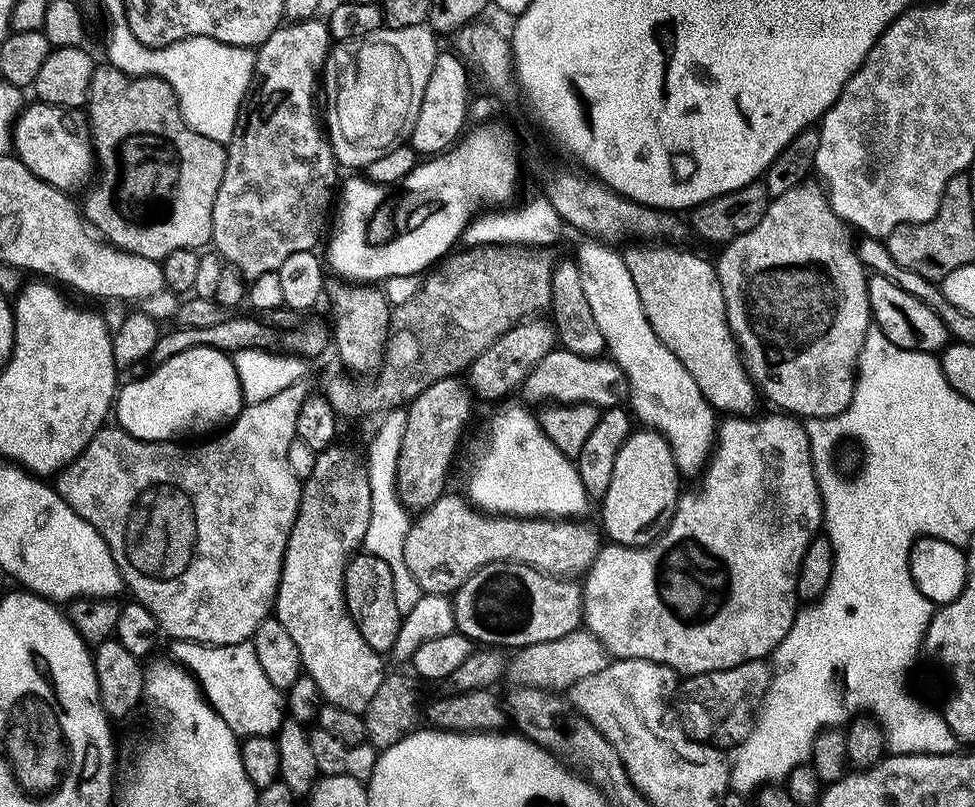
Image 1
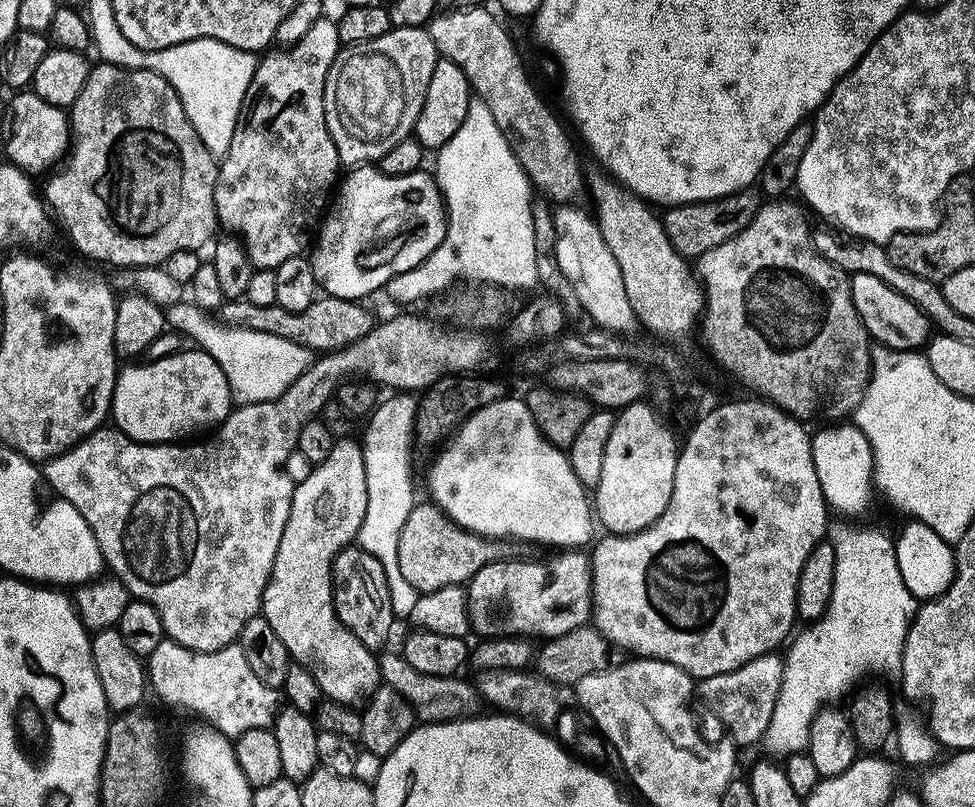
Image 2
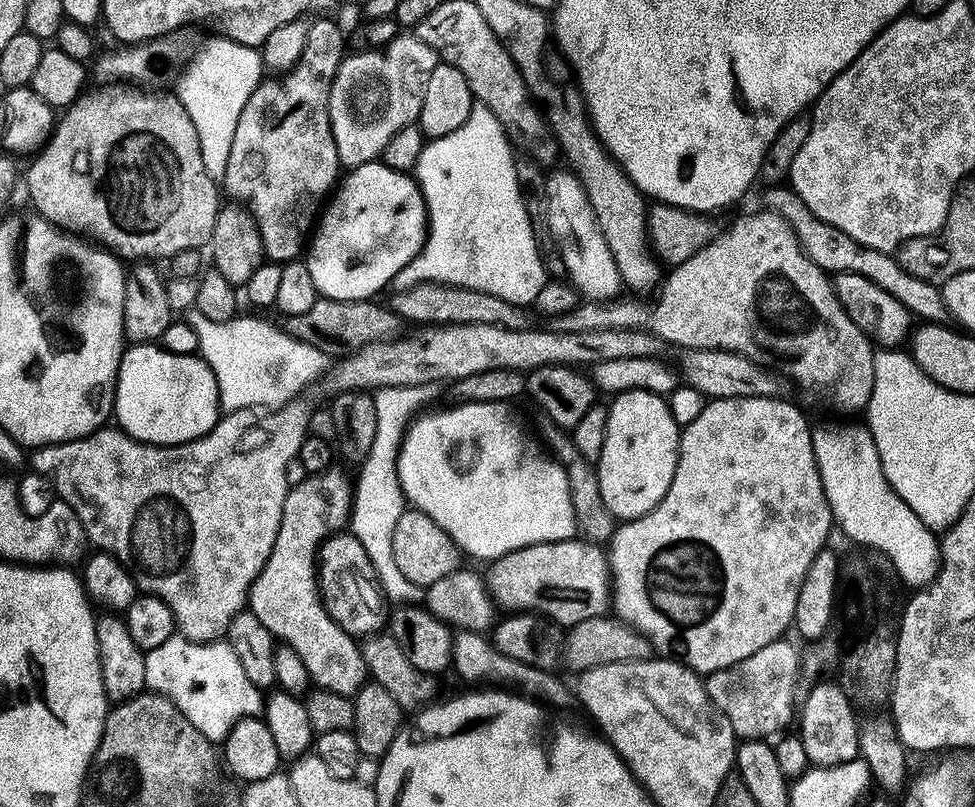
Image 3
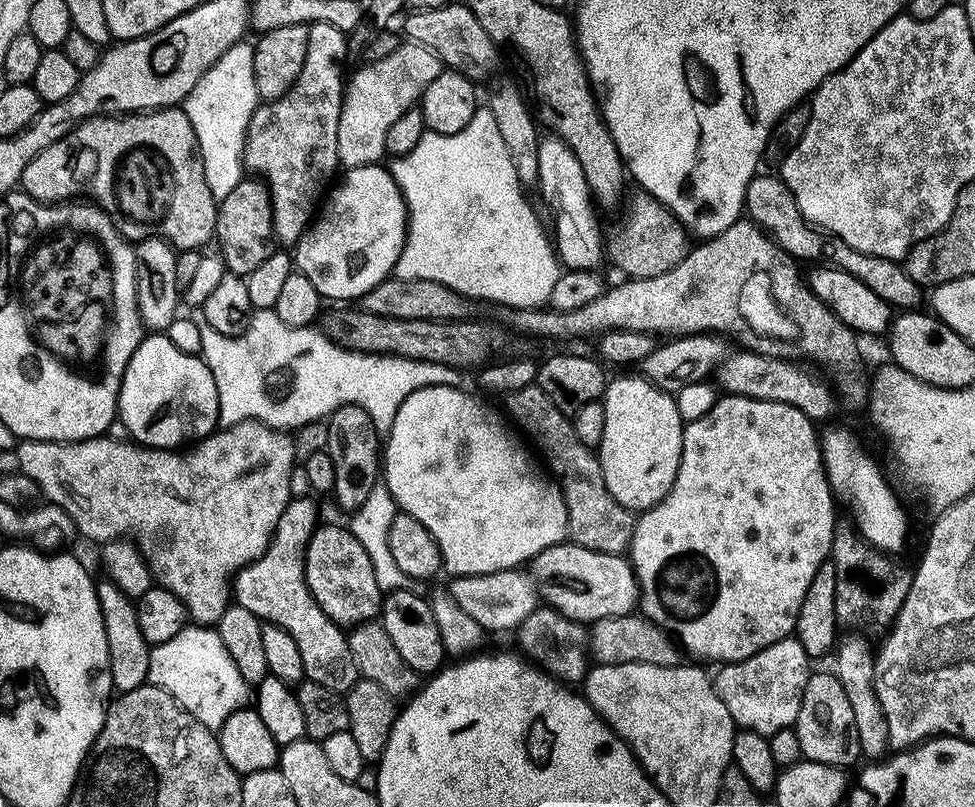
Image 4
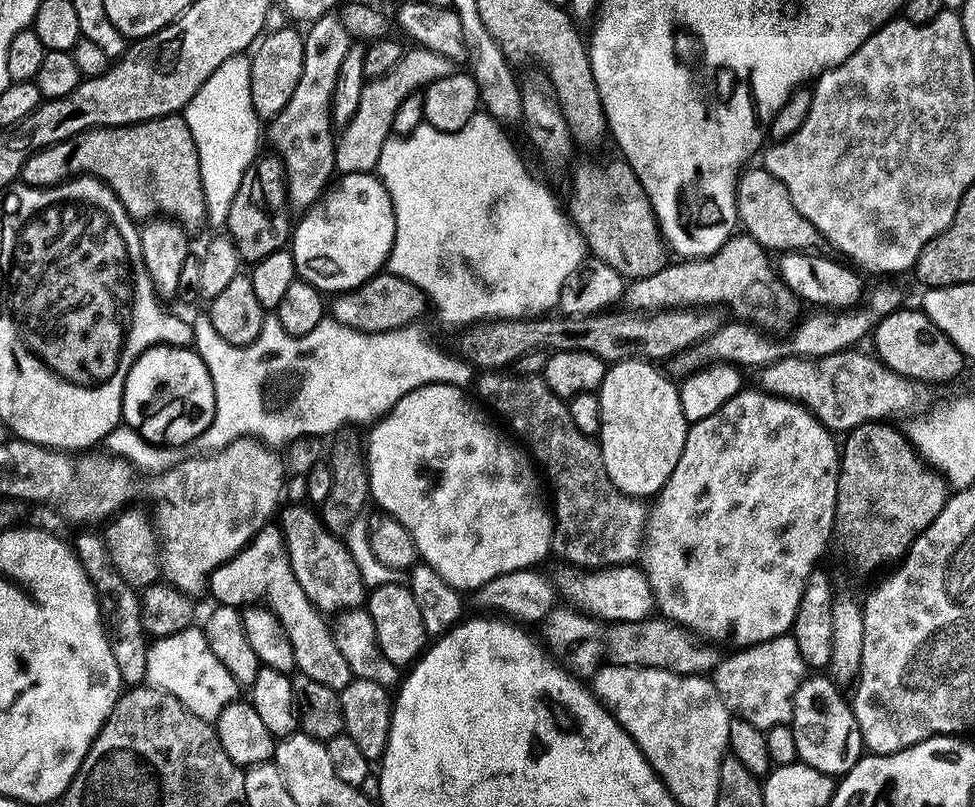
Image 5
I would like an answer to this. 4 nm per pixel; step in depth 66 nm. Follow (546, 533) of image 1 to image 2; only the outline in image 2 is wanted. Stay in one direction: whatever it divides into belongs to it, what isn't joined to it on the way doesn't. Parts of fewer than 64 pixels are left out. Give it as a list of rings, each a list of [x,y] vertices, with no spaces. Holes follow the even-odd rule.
[[[420,502],[410,510],[398,537],[399,569],[420,593],[454,584],[464,586],[482,566],[497,559],[496,544],[495,539],[479,536],[458,526],[436,504]]]

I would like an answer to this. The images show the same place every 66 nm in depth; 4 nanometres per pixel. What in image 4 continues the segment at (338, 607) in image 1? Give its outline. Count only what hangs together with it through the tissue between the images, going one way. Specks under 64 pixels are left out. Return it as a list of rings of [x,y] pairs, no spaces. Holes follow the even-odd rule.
[[[312,498],[289,500],[282,510],[282,518],[276,523],[272,539],[268,541],[267,550],[236,573],[232,596],[239,607],[250,610],[269,625],[283,628],[294,642],[298,642],[298,654],[302,654],[307,679],[333,690],[347,690],[358,679],[352,656],[348,653],[348,636],[341,625],[334,623],[317,606],[304,581],[304,552],[317,524],[316,504]]]

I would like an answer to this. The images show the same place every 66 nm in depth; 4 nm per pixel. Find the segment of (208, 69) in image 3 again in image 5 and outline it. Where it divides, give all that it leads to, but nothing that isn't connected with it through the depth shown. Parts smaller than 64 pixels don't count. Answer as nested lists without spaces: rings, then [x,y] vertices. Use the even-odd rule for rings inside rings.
[[[241,54],[226,58],[206,82],[190,98],[182,113],[184,121],[194,134],[198,150],[198,166],[202,174],[202,190],[206,198],[206,220],[216,230],[227,225],[238,186],[242,185],[243,175],[257,160],[262,144],[262,121],[256,115],[250,98],[249,57]]]

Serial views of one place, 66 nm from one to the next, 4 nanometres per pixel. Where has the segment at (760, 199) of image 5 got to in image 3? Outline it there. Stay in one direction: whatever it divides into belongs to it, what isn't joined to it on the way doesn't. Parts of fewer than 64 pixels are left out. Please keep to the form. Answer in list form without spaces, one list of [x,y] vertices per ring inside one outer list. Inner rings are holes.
[[[768,186],[763,189],[764,204],[767,211],[778,214],[787,224],[792,227],[802,250],[814,262],[829,274],[862,274],[862,278],[870,278],[874,286],[886,290],[890,298],[898,298],[902,306],[912,313],[917,321],[930,324],[948,324],[950,317],[948,308],[944,305],[944,293],[937,285],[926,282],[922,278],[914,278],[914,274],[906,274],[902,266],[898,266],[895,255],[891,252],[870,249],[862,242],[854,242],[850,234],[838,230],[838,226],[830,226],[822,222],[802,202],[802,198],[791,186]]]

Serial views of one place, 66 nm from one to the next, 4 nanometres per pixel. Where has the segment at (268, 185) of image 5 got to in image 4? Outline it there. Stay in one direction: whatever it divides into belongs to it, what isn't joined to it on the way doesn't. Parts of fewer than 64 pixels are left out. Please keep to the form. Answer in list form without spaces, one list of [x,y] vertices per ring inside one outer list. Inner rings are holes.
[[[242,178],[226,198],[218,202],[216,230],[214,233],[218,251],[224,258],[225,269],[233,276],[248,277],[260,263],[273,252],[272,200],[268,187],[258,178]]]

